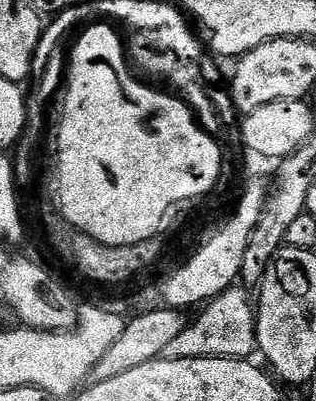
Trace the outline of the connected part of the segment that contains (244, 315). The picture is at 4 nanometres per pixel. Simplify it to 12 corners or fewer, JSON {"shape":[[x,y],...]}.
{"shape":[[242,286],[188,322],[165,359],[247,359],[256,308]]}

